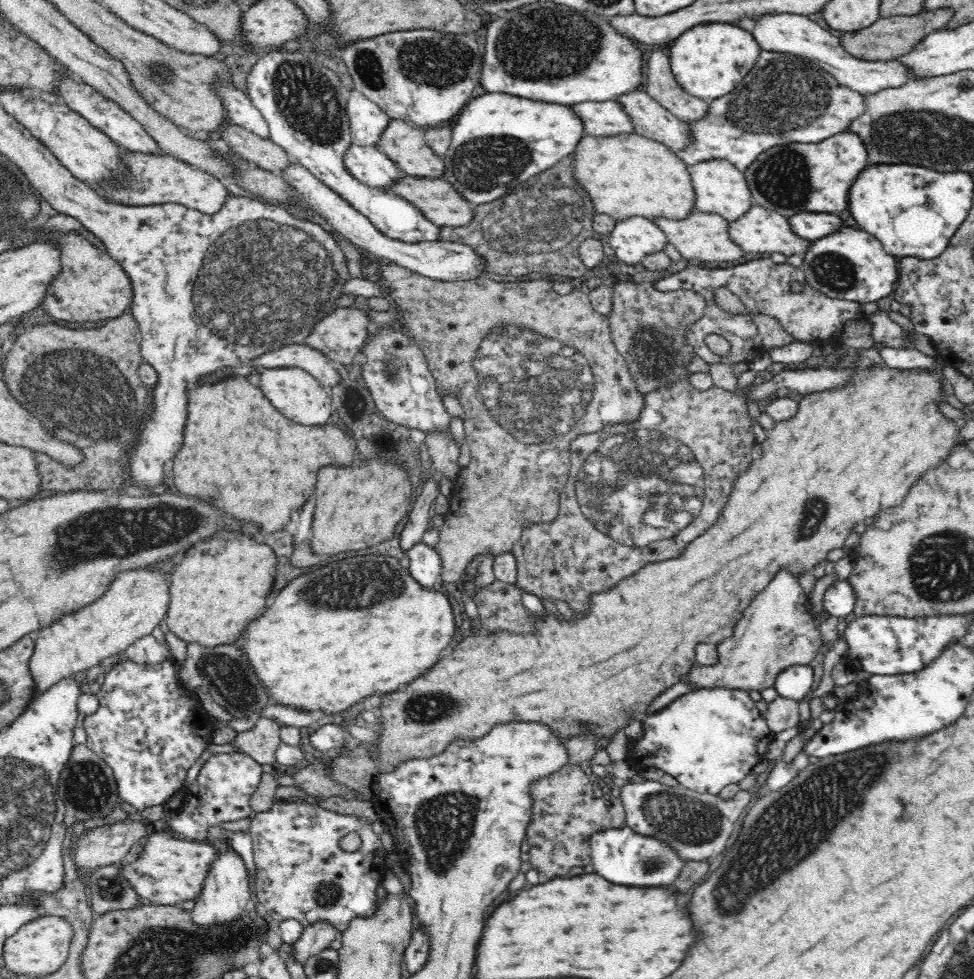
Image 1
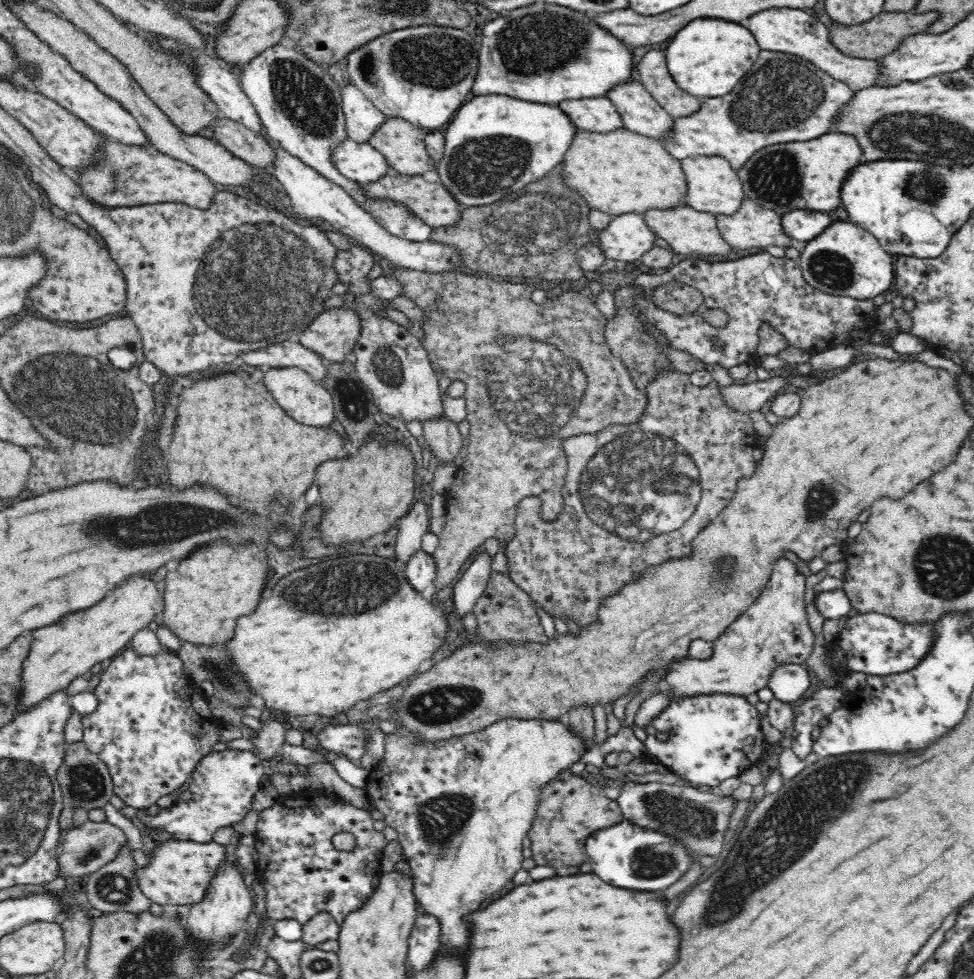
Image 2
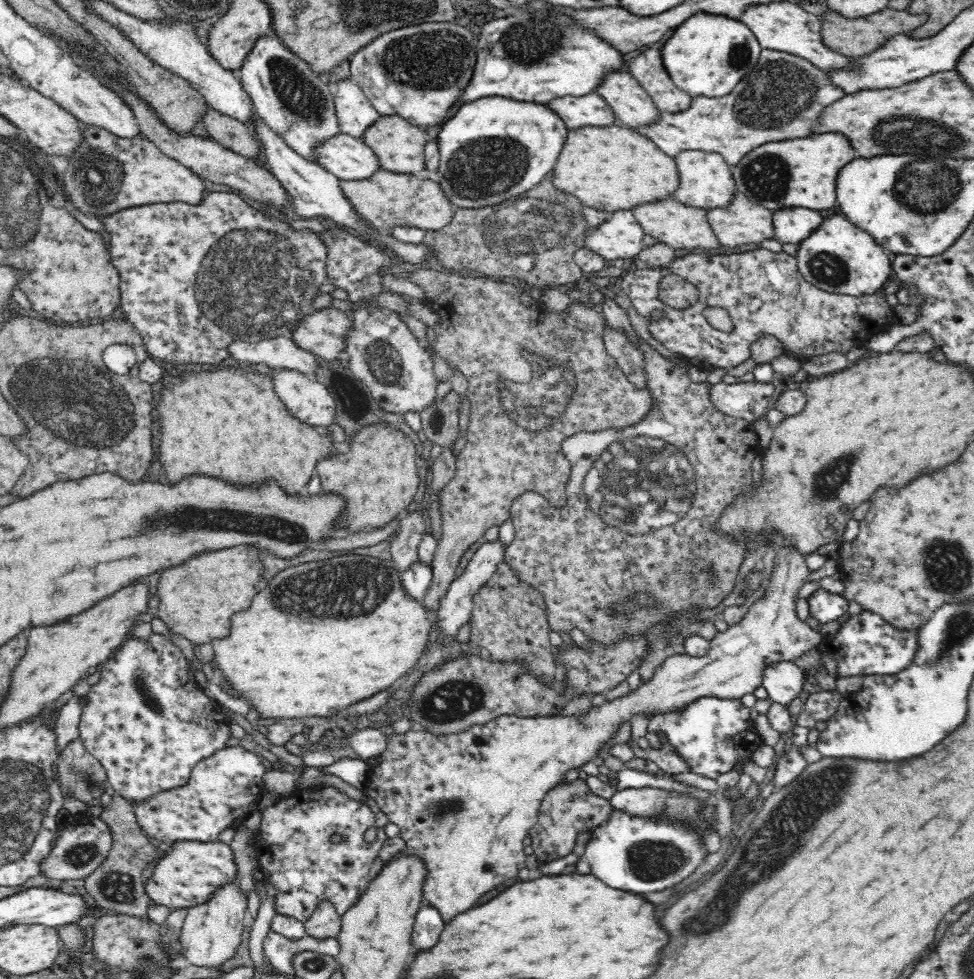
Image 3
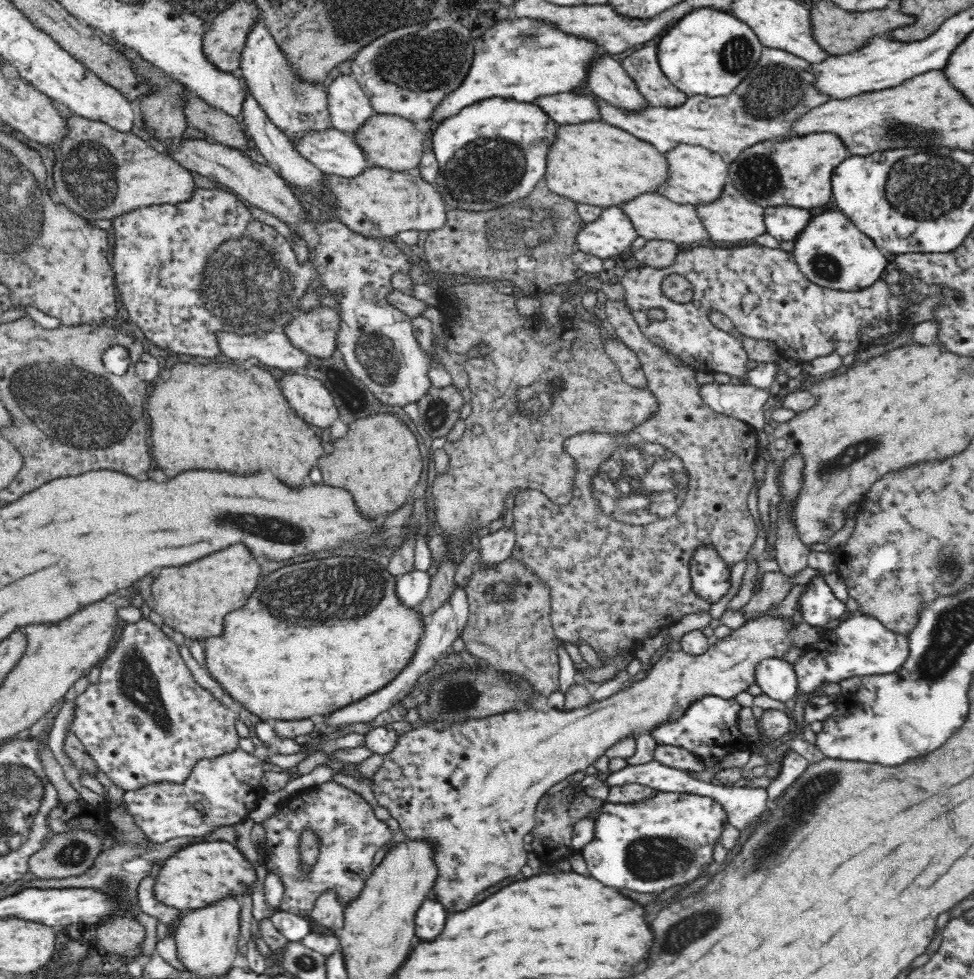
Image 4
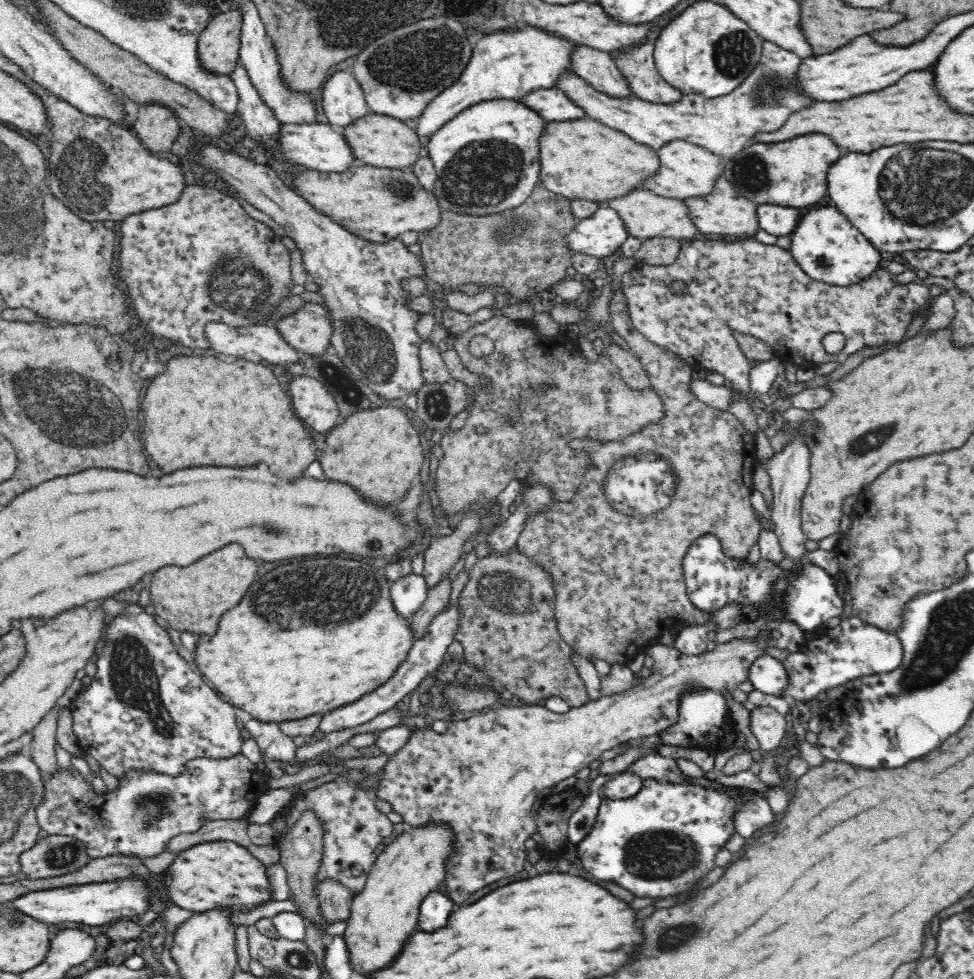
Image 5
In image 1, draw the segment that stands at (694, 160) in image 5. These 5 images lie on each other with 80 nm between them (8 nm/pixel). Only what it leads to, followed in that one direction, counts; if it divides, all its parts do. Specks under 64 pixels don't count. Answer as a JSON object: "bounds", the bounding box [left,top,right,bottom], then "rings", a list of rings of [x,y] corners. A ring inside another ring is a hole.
{"bounds":[687,159,756,222],"rings":[[[712,159],[696,163],[694,166],[687,165],[695,190],[696,210],[706,214],[718,214],[728,222],[736,222],[752,210],[756,204],[753,200],[752,191],[748,186],[745,173],[738,170],[731,162]]]}

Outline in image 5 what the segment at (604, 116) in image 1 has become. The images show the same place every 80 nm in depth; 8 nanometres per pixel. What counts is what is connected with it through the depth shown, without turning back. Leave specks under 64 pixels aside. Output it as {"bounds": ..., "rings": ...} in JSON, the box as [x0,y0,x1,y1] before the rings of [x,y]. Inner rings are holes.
{"bounds":[518,89,588,122],"rings":[[[559,89],[554,90],[536,90],[522,98],[518,102],[526,104],[534,112],[538,112],[540,117],[546,122],[564,122],[574,119],[588,118],[584,110],[572,103],[566,94]]]}

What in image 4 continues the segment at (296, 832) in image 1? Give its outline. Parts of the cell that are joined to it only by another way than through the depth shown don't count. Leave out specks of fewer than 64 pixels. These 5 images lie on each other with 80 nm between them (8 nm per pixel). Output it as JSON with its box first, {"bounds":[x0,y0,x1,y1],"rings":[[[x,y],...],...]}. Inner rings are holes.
{"bounds":[261,780,393,919],"rings":[[[333,780],[323,782],[314,788],[300,789],[284,803],[281,803],[281,806],[272,816],[262,820],[261,826],[266,833],[266,840],[261,846],[264,853],[262,856],[264,864],[268,872],[279,877],[284,887],[278,910],[303,919],[310,916],[317,898],[326,891],[336,893],[336,899],[342,905],[342,910],[352,901],[355,901],[360,896],[365,881],[372,874],[372,860],[374,860],[376,852],[386,845],[393,835],[388,830],[386,823],[376,818],[374,809],[364,798]],[[304,832],[314,833],[316,841],[318,841],[318,854],[316,854],[316,862],[312,866],[305,864],[301,858],[299,844],[301,843],[301,834]]]}

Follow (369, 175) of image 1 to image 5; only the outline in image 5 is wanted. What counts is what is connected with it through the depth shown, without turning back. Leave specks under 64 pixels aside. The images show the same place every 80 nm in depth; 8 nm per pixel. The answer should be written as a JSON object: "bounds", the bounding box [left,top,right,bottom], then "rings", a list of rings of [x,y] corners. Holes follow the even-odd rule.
{"bounds":[280,123,360,173],"rings":[[[286,123],[280,126],[280,130],[282,154],[290,162],[296,162],[296,165],[302,165],[312,170],[343,173],[352,165],[360,164],[357,158],[353,156],[341,130],[329,123],[300,123],[299,125],[288,125]]]}

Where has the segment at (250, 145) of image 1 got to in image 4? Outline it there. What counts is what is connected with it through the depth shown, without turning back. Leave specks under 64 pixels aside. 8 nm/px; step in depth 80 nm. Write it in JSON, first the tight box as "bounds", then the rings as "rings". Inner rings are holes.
{"bounds":[185,92,249,152],"rings":[[[191,92],[185,115],[191,126],[206,133],[207,138],[213,142],[242,152],[249,149],[249,140],[241,121],[209,106],[202,98]]]}

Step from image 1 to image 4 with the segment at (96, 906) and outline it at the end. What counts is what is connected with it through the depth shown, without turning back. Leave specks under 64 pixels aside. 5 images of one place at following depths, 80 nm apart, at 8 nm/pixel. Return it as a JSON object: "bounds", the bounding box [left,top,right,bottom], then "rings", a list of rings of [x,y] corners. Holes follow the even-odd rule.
{"bounds":[25,783,204,956],"rings":[[[113,783],[111,784],[108,792],[105,804],[105,820],[108,820],[114,830],[117,830],[116,840],[110,848],[105,849],[100,853],[100,856],[96,858],[92,868],[89,868],[84,874],[77,877],[59,878],[59,879],[37,879],[25,884],[25,888],[40,888],[44,889],[69,889],[69,888],[81,888],[81,889],[94,889],[100,891],[110,898],[110,901],[118,903],[118,907],[121,910],[125,910],[128,916],[138,919],[145,929],[145,938],[142,943],[142,954],[150,956],[155,950],[157,939],[157,918],[146,914],[141,906],[138,905],[138,886],[140,881],[146,878],[152,868],[154,868],[155,861],[164,861],[169,856],[172,856],[174,852],[182,848],[182,846],[188,846],[192,842],[204,841],[204,837],[180,837],[169,841],[164,844],[154,844],[147,841],[147,837],[142,834],[139,827],[136,827],[133,816],[127,811],[123,802],[124,790],[117,787]]]}

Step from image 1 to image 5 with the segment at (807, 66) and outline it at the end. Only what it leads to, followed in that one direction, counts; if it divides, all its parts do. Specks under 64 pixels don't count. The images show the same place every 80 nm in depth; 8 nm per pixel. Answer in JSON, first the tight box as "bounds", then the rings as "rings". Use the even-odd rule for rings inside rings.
{"bounds":[557,41,815,161],"rings":[[[763,41],[761,59],[756,65],[756,70],[733,92],[718,98],[705,98],[694,93],[686,94],[680,102],[674,103],[652,103],[637,97],[611,98],[603,92],[596,91],[591,84],[575,74],[561,75],[557,82],[557,89],[566,94],[572,103],[576,103],[576,106],[584,110],[590,119],[600,121],[614,130],[619,130],[633,141],[650,146],[656,152],[660,148],[668,146],[672,140],[682,140],[717,154],[724,161],[729,161],[736,153],[750,146],[752,136],[748,136],[748,134],[752,134],[752,130],[776,130],[776,126],[784,126],[784,122],[788,120],[788,114],[792,114],[794,110],[801,111],[800,108],[806,110],[806,108],[814,106],[815,102],[797,89],[797,74],[800,72],[801,60],[802,58],[792,51],[784,49],[776,43]]]}

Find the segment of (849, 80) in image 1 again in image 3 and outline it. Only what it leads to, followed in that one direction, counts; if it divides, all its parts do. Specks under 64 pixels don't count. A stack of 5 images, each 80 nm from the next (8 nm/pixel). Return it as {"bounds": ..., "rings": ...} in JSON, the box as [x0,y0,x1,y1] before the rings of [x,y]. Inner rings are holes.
{"bounds":[739,2,856,74],"rings":[[[771,2],[748,7],[739,18],[754,33],[763,49],[777,50],[809,60],[822,71],[832,74],[836,70],[852,70],[856,58],[844,56],[824,44],[821,21],[818,16],[802,10],[800,6],[786,2]]]}

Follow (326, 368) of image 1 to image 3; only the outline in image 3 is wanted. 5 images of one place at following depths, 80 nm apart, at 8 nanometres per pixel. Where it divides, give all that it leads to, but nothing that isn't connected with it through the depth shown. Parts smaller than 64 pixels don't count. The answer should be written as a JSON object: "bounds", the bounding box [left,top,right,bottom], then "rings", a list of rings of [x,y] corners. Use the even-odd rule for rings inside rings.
{"bounds":[229,337,318,374],"rings":[[[290,337],[262,339],[258,342],[242,339],[229,346],[232,359],[244,364],[254,363],[261,368],[288,368],[300,370],[304,374],[314,374],[318,370],[318,357],[308,350],[300,348]]]}

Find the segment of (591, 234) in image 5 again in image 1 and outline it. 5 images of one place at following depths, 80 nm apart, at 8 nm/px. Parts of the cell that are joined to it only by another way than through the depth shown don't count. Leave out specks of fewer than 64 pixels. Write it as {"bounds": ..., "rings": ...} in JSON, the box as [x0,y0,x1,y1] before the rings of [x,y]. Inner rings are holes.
{"bounds":[609,218,670,265],"rings":[[[646,218],[618,221],[609,237],[614,258],[632,265],[640,263],[649,254],[666,250],[670,243],[666,233]]]}

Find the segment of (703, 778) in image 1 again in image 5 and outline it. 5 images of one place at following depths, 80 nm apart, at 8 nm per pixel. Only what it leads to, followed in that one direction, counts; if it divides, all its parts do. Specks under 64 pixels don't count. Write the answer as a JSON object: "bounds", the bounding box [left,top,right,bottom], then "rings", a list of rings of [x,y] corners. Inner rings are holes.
{"bounds":[660,690,731,754],"rings":[[[712,690],[689,691],[683,698],[680,698],[679,719],[676,724],[669,726],[665,730],[660,730],[660,742],[664,745],[674,745],[690,747],[712,754],[723,752],[726,747],[721,742],[727,737],[724,729],[726,720],[730,720],[731,711],[726,699]]]}

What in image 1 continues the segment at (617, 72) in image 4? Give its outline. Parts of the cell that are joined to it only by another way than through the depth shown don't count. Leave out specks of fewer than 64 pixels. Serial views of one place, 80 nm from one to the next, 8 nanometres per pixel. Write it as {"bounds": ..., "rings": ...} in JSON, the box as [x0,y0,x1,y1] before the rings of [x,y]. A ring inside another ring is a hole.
{"bounds":[617,92,694,154],"rings":[[[632,92],[617,100],[632,119],[635,132],[660,142],[676,154],[694,144],[694,132],[689,123],[673,116],[646,92]]]}

